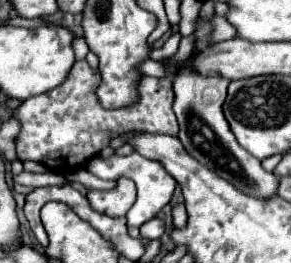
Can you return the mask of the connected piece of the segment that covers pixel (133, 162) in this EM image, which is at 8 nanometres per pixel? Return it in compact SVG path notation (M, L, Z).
M131 153L127 157L119 157L119 155L111 155L107 159L103 157L93 157L93 161L87 163L87 171L93 173L99 179L107 179L107 181L115 181L117 177L129 177L135 181L137 185L137 205L133 205L127 213L127 225L143 225L145 221L153 219L173 197L175 191L175 181L173 177L157 163L157 161L149 161L139 153Z

